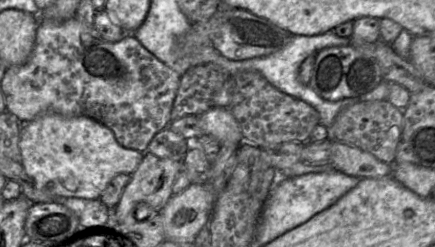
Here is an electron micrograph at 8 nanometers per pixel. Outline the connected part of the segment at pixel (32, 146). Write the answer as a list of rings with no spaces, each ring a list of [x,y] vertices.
[[[46,112],[22,123],[19,137],[20,163],[36,186],[46,193],[98,199],[117,174],[131,175],[144,153],[120,146],[113,132],[86,116],[66,117]]]

